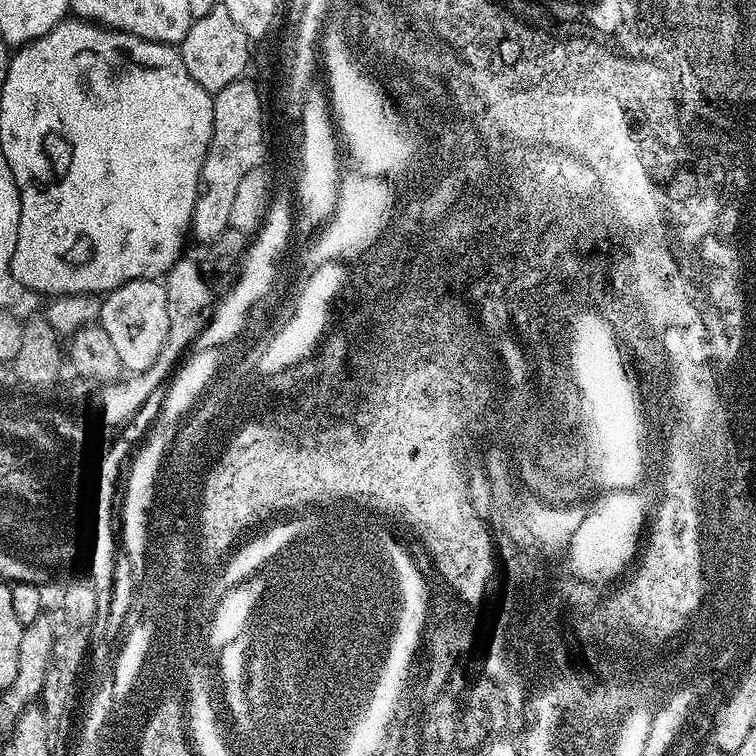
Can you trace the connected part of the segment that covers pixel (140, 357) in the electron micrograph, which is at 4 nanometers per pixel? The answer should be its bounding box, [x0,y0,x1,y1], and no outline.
[98,279,170,373]

